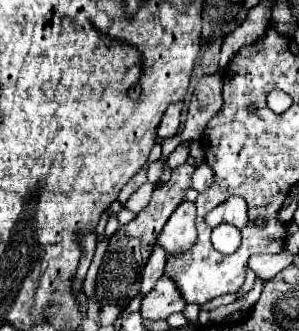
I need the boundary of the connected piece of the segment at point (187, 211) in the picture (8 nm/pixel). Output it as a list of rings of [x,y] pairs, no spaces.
[[[182,201],[170,215],[158,237],[160,245],[166,245],[168,255],[176,253],[178,249],[190,249],[190,245],[196,241],[194,219],[196,219],[196,207],[190,201]]]

